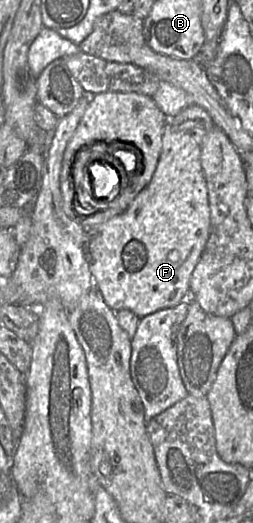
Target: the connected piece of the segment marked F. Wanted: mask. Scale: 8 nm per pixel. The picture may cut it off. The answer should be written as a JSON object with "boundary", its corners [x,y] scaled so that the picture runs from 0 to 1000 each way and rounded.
{"boundary":[[[660,235],[644,254],[640,289],[628,310],[593,350],[534,377],[486,407],[458,411],[419,424],[364,436],[336,436],[332,486],[368,530],[372,549],[399,560],[415,579],[447,595],[514,593],[549,608],[565,608],[636,591],[692,587],[751,568],[751,535],[763,518],[814,474],[834,446],[818,352],[794,317],[791,298],[794,279],[759,266],[751,254],[680,249]]]}

